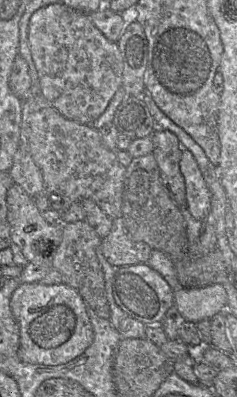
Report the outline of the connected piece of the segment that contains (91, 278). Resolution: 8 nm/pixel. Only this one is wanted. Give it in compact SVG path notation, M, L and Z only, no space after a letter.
M86 221L63 224L62 241L52 261L52 268L58 270L64 284L71 286L82 296L88 307L103 319L109 320L110 308L105 291L105 278L97 257L97 248L102 239Z

